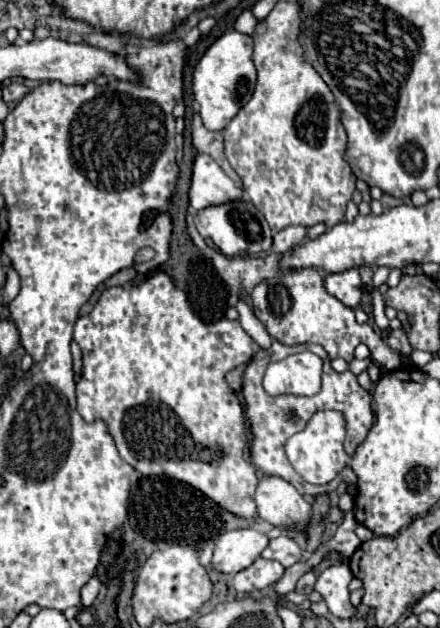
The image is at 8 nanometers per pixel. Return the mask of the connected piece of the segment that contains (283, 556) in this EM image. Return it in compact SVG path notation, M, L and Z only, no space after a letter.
M282 534L274 540L270 540L270 546L262 552L262 558L266 560L278 560L284 568L300 562L302 558L302 548L298 546L296 540L292 540L290 536Z

